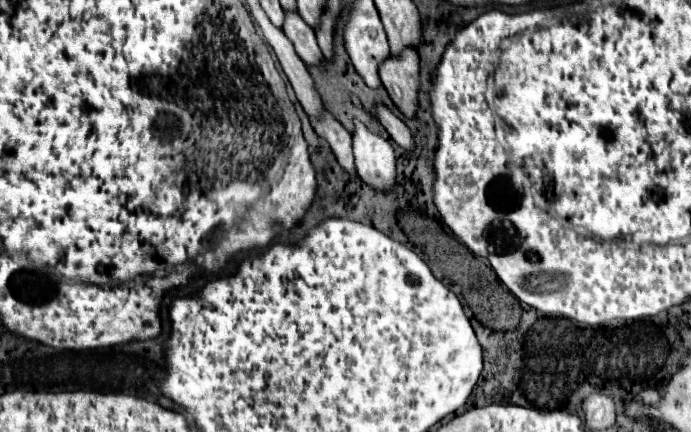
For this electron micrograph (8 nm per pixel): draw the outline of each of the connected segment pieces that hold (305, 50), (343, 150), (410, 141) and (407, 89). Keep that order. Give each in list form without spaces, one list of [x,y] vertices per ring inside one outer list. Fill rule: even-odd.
[[[286,12],[286,20],[284,20],[284,34],[288,36],[288,40],[294,44],[296,54],[300,56],[300,60],[306,66],[320,66],[324,56],[318,48],[314,30],[304,24],[304,20],[300,20],[298,14]]]
[[[324,112],[324,120],[310,120],[310,122],[316,134],[330,144],[338,164],[354,178],[356,166],[352,156],[352,134],[330,112]]]
[[[378,106],[378,120],[380,120],[380,124],[388,130],[388,134],[390,134],[390,138],[400,146],[400,148],[404,148],[406,152],[412,152],[412,148],[414,148],[414,138],[412,138],[412,132],[410,132],[410,128],[398,118],[398,116],[394,116],[386,106]]]
[[[406,48],[398,58],[388,58],[380,66],[382,84],[394,106],[406,116],[414,118],[418,112],[420,92],[420,58],[418,52]]]

